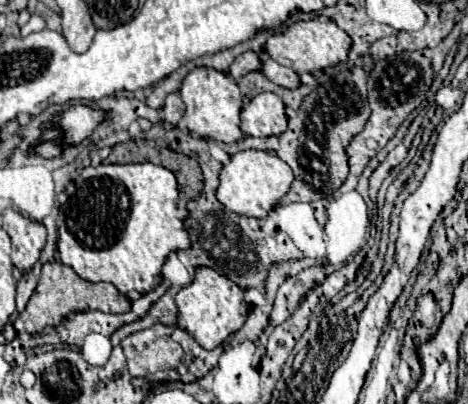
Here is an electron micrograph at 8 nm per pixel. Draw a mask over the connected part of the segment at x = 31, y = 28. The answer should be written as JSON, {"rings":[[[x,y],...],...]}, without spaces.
{"rings":[[[32,16],[24,26],[22,26],[22,38],[26,38],[28,34],[32,34],[32,32],[40,32],[40,30],[44,30],[46,28],[46,24],[44,24],[44,20],[40,18],[40,16]]]}

